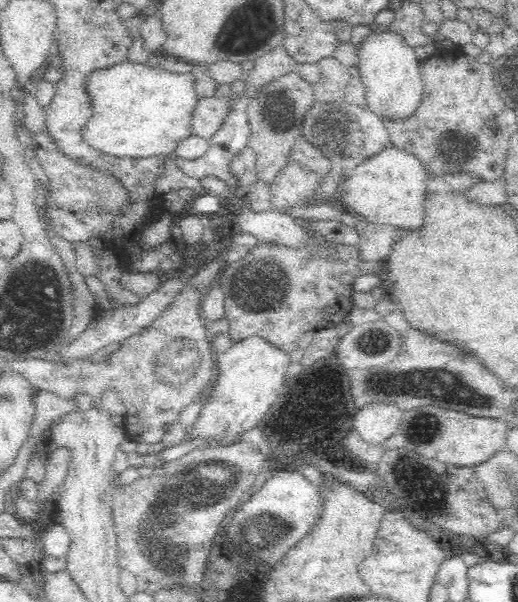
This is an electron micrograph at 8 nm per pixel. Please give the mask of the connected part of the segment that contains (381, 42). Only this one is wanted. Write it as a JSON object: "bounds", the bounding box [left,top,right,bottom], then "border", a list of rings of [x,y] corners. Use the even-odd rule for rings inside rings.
{"bounds":[358,34,423,121],"border":[[[370,34],[360,45],[358,76],[362,81],[366,110],[384,121],[405,121],[417,111],[423,95],[423,81],[419,77],[419,59],[414,49],[401,44],[401,38],[391,34]]]}

